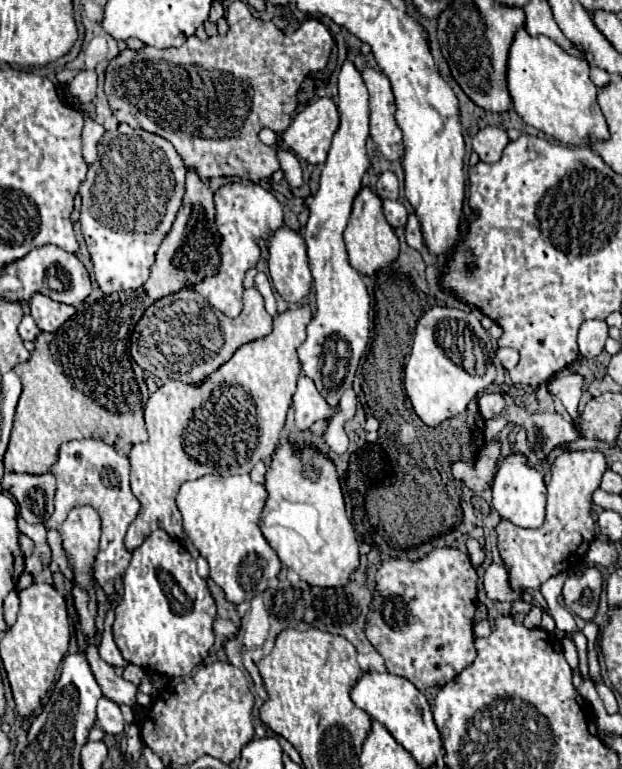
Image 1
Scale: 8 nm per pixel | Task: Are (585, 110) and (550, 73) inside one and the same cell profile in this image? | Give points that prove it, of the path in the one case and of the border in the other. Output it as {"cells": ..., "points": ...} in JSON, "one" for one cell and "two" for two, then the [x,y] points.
{"cells":"one","points":[[574,89]]}

